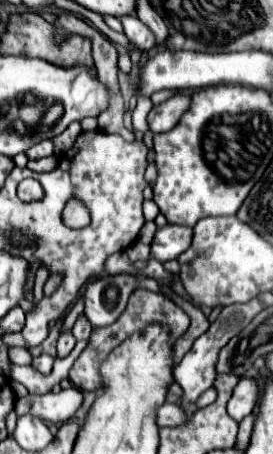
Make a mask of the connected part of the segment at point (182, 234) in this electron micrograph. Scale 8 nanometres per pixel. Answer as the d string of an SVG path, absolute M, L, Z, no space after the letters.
M166 225L156 231L150 257L158 261L176 259L192 245L192 227L182 225Z

